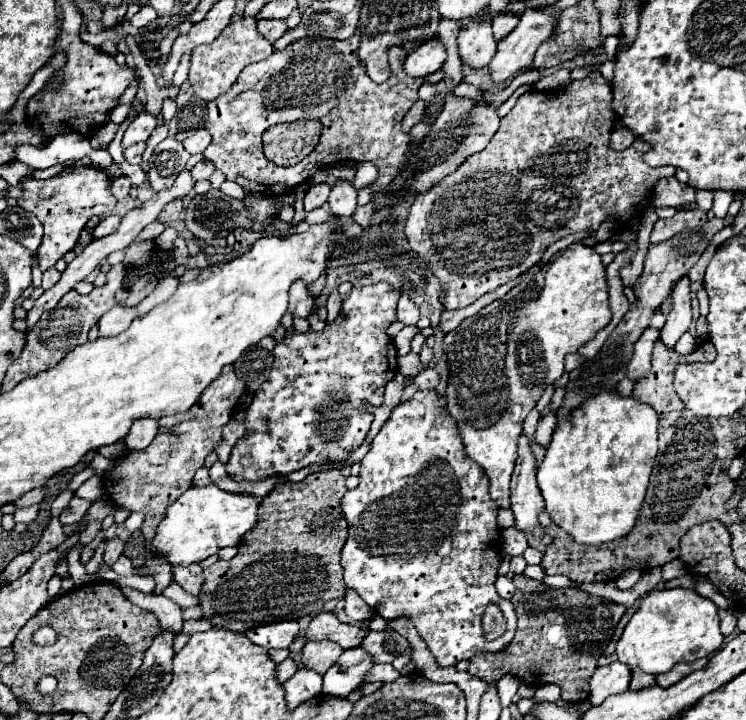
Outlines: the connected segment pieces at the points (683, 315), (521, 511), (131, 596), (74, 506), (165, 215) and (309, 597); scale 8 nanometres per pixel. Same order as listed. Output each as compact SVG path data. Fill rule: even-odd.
M683 275L673 285L673 291L669 297L671 297L671 311L667 315L667 323L661 331L661 341L667 347L673 347L691 323L691 281L687 275Z
M521 435L519 457L511 475L511 511L515 515L515 527L529 533L539 525L539 513L543 511L543 497L535 481L535 459L531 453L531 441Z
M123 587L123 593L131 603L137 603L139 607L155 613L161 623L161 631L173 631L173 635L181 633L183 617L181 617L181 609L177 603L173 603L171 599L163 595L147 595L131 587Z
M73 497L69 507L65 507L63 513L59 515L59 521L61 523L80 523L91 503L93 501L87 501L87 499L81 499L81 497Z
M175 199L175 201L171 201L171 203L165 205L165 209L161 211L161 215L157 219L161 223L171 223L171 221L177 221L179 219L181 211L183 211L183 201L181 199Z
M339 469L309 473L299 483L277 485L261 501L259 523L249 535L245 535L239 545L239 553L229 561L219 559L203 571L205 581L199 595L203 619L209 621L213 627L247 633L249 629L265 623L301 619L319 613L329 599L343 597L347 587L343 583L343 569L339 557L347 539L347 521L341 515L339 501L345 491L345 477Z

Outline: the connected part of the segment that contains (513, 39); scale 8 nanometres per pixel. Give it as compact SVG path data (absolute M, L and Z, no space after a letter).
M535 7L535 9L523 11L519 25L509 33L509 37L505 37L497 43L497 53L493 55L493 59L489 63L489 71L491 71L495 85L501 85L503 81L511 79L515 75L515 71L519 71L519 69L531 67L537 47L541 43L545 43L545 39L551 39L553 31L557 27L557 19L559 17L553 15L553 7Z

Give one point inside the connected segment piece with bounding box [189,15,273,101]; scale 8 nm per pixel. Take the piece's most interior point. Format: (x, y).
(215, 67)

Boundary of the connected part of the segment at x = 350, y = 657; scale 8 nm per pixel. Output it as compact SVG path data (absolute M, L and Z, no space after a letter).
M363 647L345 649L337 663L323 675L323 693L333 697L347 697L373 667L373 657Z

